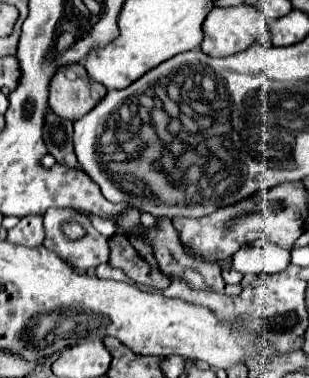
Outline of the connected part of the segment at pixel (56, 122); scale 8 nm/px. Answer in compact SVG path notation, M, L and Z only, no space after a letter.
M47 113L43 139L47 145L47 153L51 153L59 165L79 169L75 149L73 149L73 123L67 119L59 119L55 113Z

